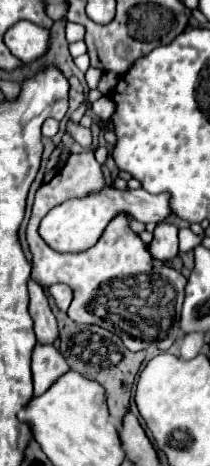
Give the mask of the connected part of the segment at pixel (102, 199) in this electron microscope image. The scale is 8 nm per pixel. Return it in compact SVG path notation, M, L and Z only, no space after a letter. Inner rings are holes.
M105 186L99 192L91 192L83 198L69 198L51 208L41 220L39 234L57 252L83 252L97 244L97 240L105 232L105 226L119 214L131 216L143 224L159 224L171 214L169 198L165 194L149 194L145 190L117 190L113 186Z

